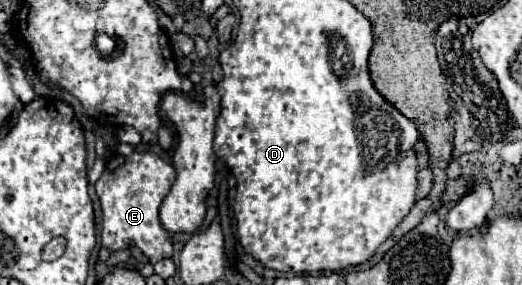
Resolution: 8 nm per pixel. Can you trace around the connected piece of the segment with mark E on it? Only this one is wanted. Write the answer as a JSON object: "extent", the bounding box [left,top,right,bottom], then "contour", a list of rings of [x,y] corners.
{"extent":[95,152,173,264],"contour":[[[133,152],[131,156],[115,156],[113,160],[109,160],[105,172],[95,182],[95,190],[103,210],[101,246],[111,252],[137,246],[151,260],[151,264],[171,258],[173,244],[169,232],[161,226],[159,206],[169,194],[173,180],[173,166],[153,152]]]}

